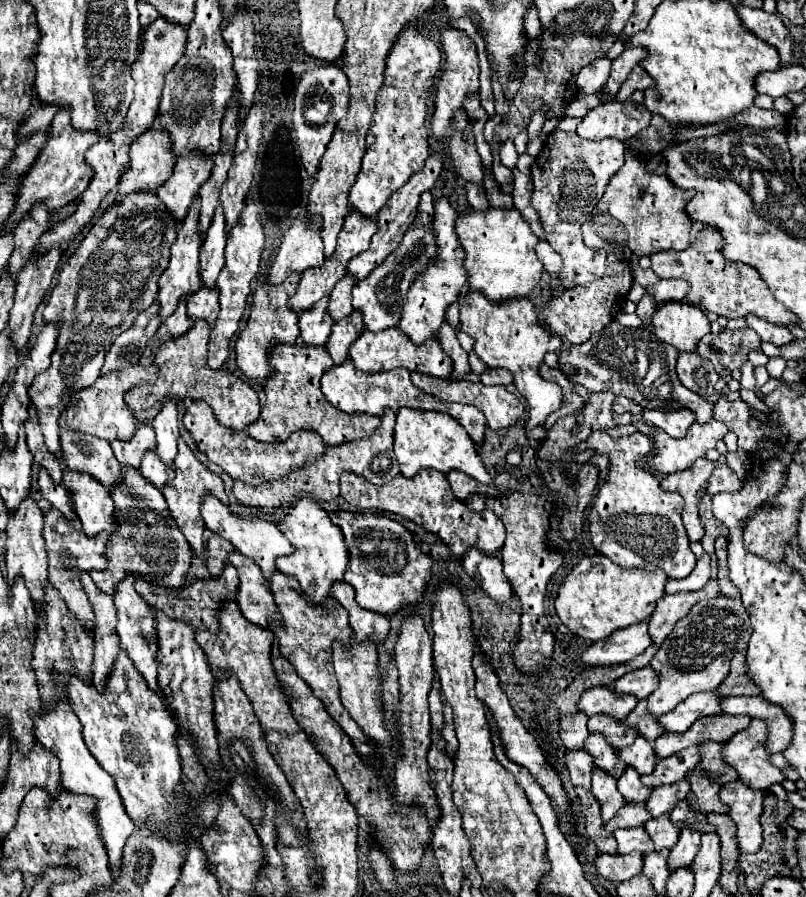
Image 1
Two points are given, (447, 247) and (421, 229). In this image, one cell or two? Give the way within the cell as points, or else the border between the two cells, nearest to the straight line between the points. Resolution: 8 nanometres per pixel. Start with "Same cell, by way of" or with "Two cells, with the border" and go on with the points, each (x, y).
Two cells, with the border (402, 313), (412, 282), (420, 275), (420, 272), (425, 270), (430, 260), (437, 256), (436, 237), (432, 228), (433, 203), (435, 199)

